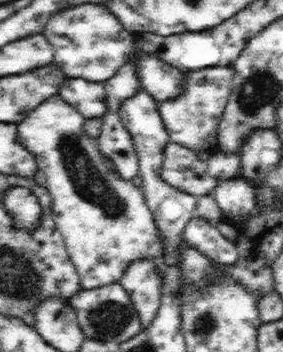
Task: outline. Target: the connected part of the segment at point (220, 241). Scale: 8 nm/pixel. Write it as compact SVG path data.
M196 216L188 221L183 240L220 266L234 265L239 260L238 243L228 241L217 227L210 225L209 221L202 217Z

